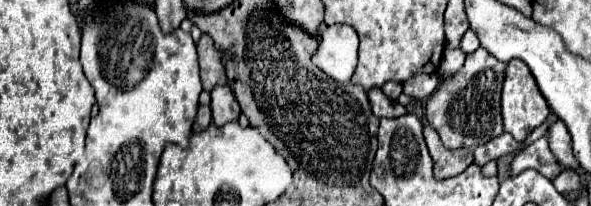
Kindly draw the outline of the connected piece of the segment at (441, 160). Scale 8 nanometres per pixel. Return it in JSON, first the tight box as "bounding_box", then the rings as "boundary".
{"bounding_box":[423,126,473,180],"boundary":[[[431,126],[423,128],[423,136],[429,148],[429,154],[435,162],[435,178],[437,180],[445,180],[451,176],[461,174],[467,166],[473,164],[473,150],[463,148],[463,150],[449,150],[443,146],[441,138],[437,136],[437,132]]]}

